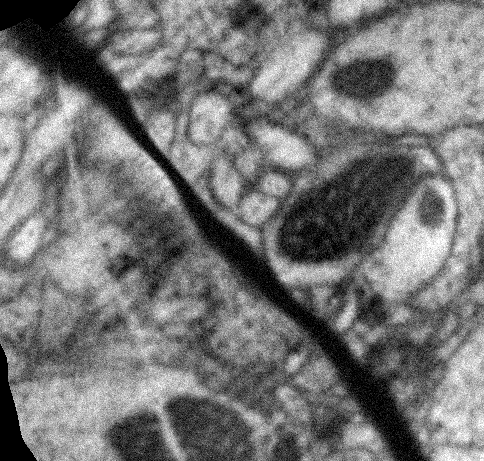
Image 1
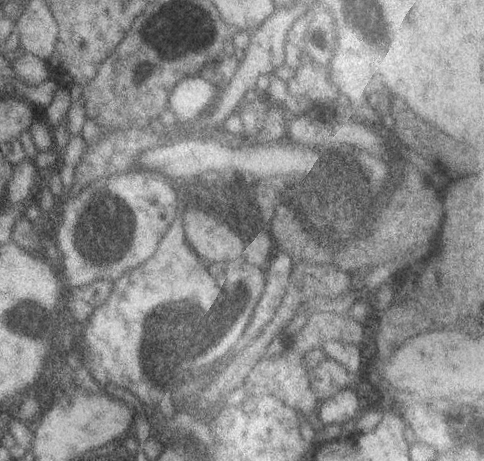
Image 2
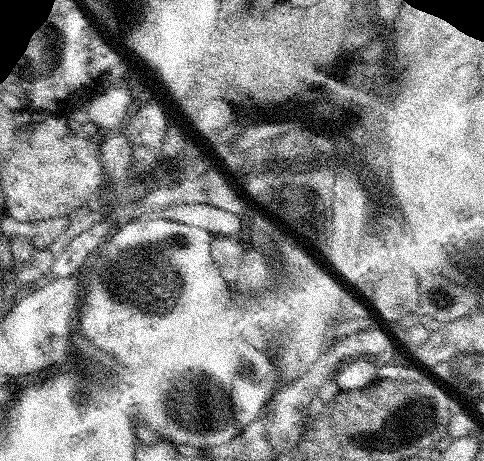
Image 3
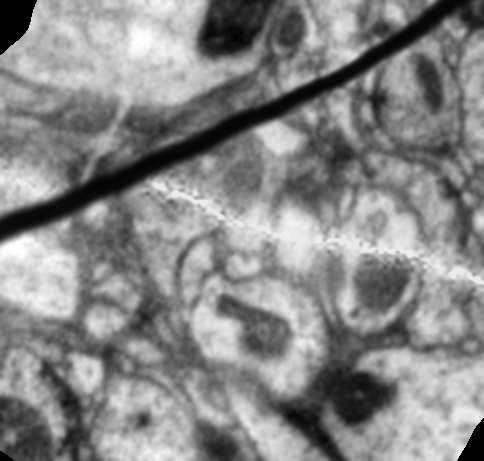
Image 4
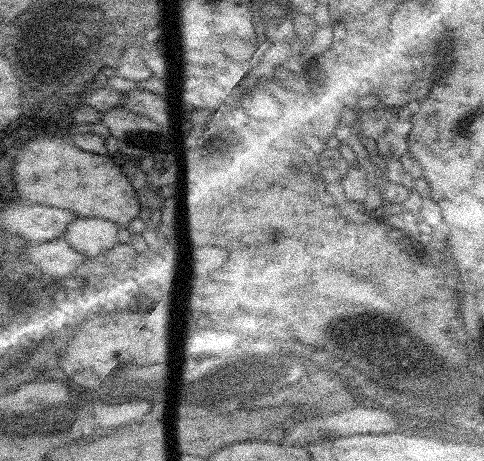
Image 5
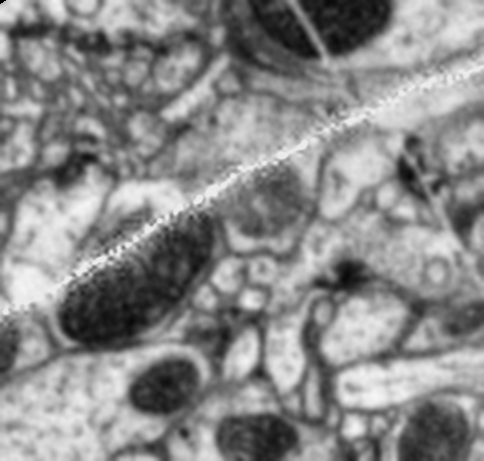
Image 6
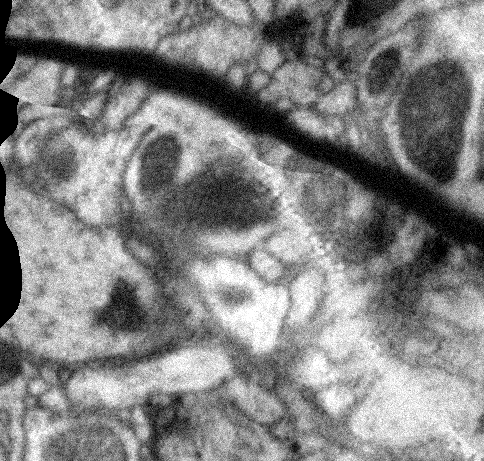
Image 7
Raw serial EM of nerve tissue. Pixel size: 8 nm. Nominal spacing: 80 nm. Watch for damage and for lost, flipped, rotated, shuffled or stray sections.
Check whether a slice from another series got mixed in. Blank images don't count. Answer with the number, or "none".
5

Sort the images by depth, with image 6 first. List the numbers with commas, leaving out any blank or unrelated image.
6, 1, 7, 4, 3, 2

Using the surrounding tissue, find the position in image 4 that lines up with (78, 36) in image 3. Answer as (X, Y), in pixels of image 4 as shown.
(7, 393)

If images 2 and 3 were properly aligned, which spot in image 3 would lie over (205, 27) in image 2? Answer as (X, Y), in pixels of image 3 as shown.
(423, 395)

